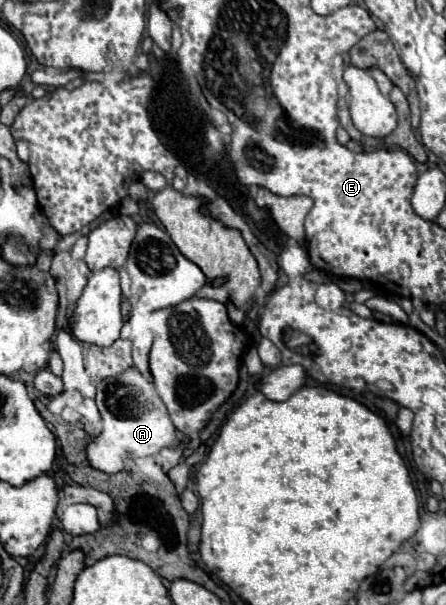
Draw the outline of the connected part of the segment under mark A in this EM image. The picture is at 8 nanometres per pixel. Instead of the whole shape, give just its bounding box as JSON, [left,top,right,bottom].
[87,367,177,473]

